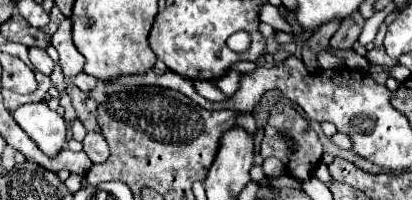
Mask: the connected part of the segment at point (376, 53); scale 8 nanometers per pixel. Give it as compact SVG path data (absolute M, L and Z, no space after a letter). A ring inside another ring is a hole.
M372 48L372 50L368 50L366 60L368 60L370 64L382 64L382 66L386 66L386 68L396 66L396 60L394 60L394 58L388 58L384 48Z

